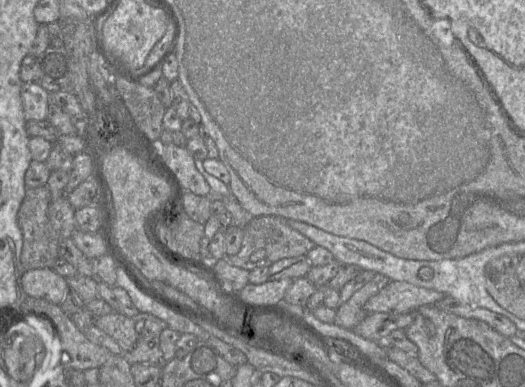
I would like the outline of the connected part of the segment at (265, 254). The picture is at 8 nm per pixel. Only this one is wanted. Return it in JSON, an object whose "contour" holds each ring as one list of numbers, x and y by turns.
{"contour":[[280,216,253,217,242,228,243,239,240,251,233,256,225,256,235,267,251,271,258,267,270,267,273,263,285,259,306,255,316,247,309,238,293,229,286,223,286,218]]}

